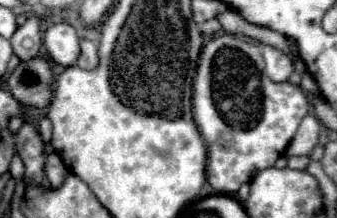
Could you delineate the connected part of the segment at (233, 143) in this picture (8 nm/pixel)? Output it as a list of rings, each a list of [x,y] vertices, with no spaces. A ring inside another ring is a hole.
[[[229,33],[215,35],[201,51],[197,75],[193,81],[193,119],[199,127],[203,141],[207,143],[207,181],[219,193],[235,193],[243,183],[251,181],[251,175],[273,167],[275,161],[289,147],[301,119],[311,111],[311,99],[301,87],[289,83],[273,83],[269,77],[261,77],[255,61],[243,51],[241,39]]]

